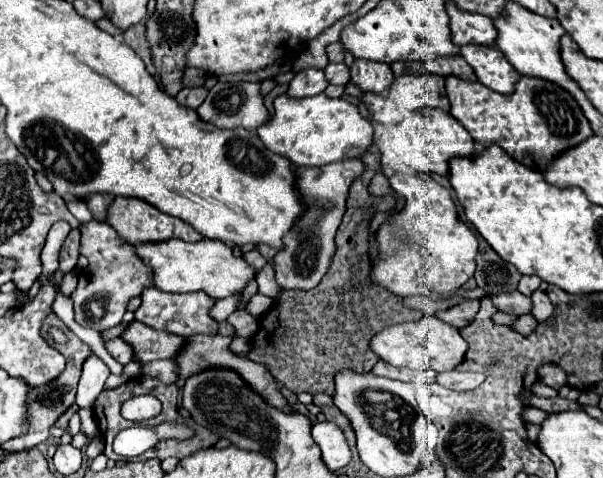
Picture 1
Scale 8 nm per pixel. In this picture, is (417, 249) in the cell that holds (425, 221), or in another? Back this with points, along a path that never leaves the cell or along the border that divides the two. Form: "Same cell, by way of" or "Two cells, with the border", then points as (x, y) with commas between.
Same cell, by way of (411, 235)

